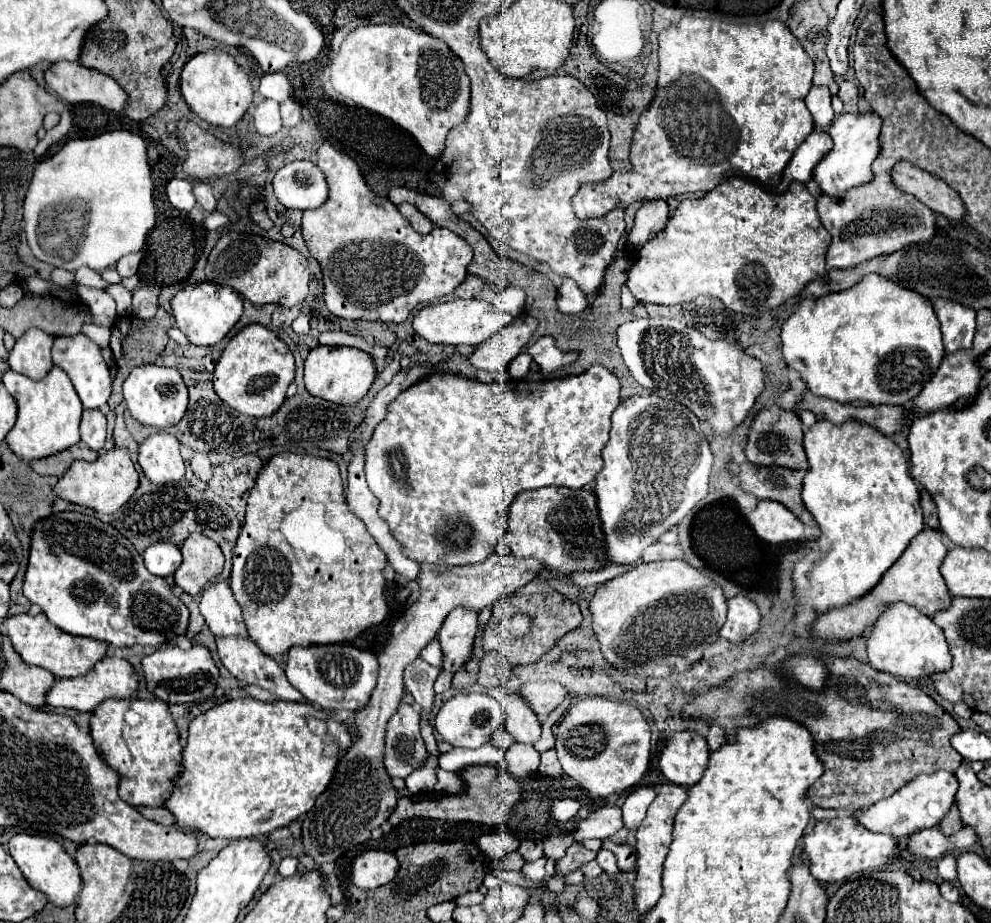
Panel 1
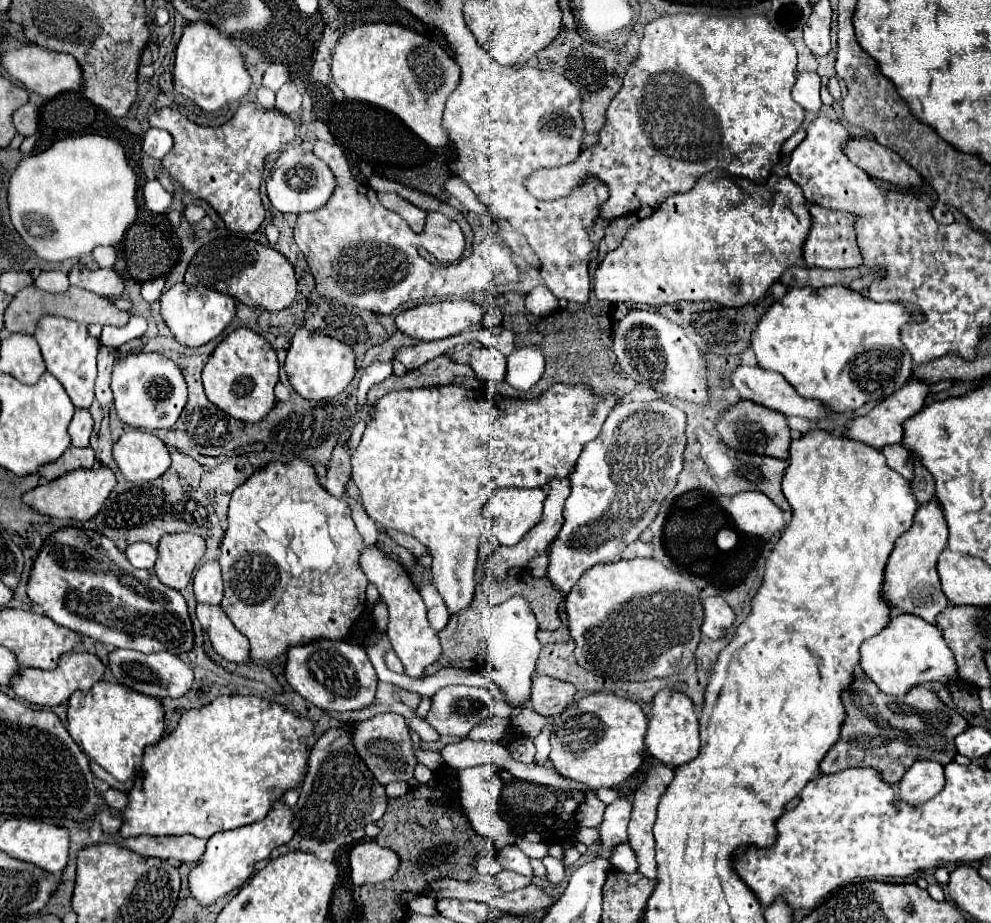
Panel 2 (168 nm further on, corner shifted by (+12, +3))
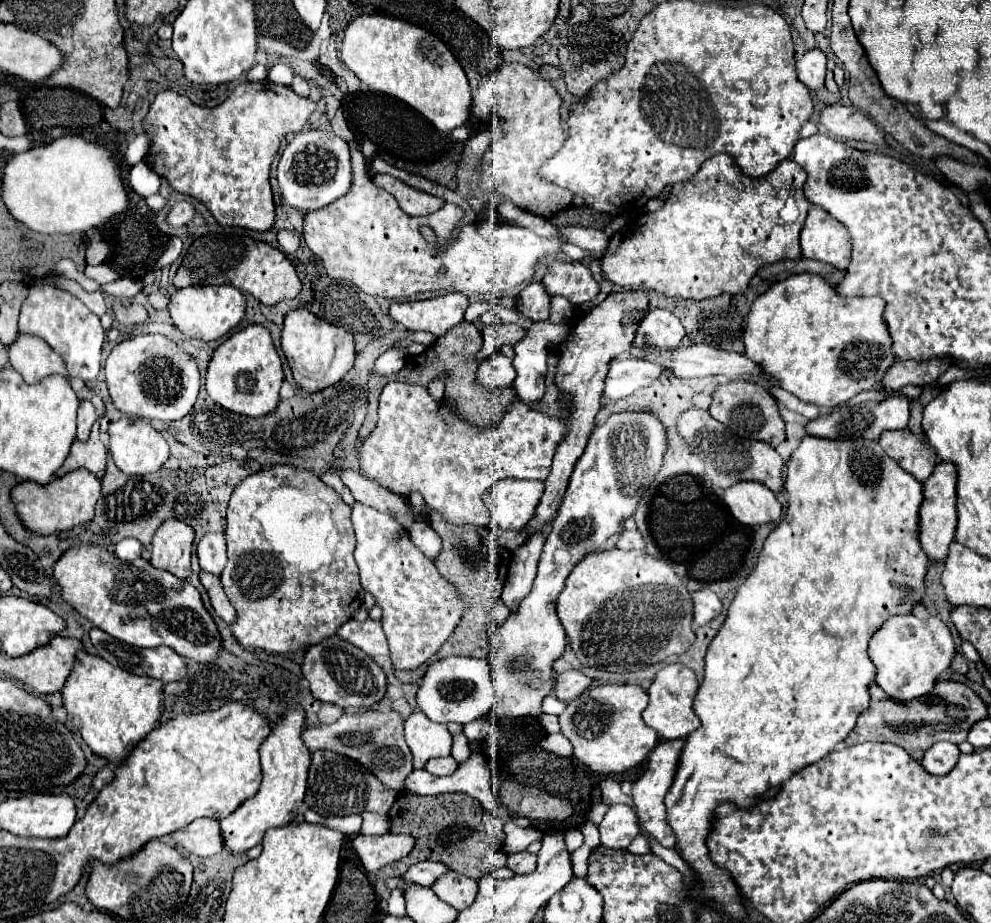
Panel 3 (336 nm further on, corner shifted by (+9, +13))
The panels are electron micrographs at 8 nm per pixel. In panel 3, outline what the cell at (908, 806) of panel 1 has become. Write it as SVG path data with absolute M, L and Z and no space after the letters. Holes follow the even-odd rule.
M936 742L922 758L922 766L934 774L934 776L944 776L948 774L956 762L958 762L960 750L952 742Z

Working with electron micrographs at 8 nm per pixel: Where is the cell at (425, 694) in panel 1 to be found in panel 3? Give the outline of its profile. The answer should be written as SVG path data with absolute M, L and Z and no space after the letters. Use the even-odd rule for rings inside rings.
M366 618L364 622L348 620L344 622L344 626L340 626L340 630L336 630L336 636L360 648L373 660L376 657L388 657L388 643L380 622L374 622L370 618Z

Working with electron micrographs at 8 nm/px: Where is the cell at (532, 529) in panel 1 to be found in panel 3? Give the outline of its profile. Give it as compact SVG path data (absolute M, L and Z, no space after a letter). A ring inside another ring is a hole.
M500 480L484 494L484 504L502 530L522 530L534 518L542 492L540 480Z

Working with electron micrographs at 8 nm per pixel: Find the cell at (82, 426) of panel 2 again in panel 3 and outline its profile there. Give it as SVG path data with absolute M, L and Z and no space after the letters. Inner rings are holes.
M84 400L84 402L80 402L80 408L78 408L78 440L88 440L88 436L90 436L90 428L92 428L92 424L96 422L96 410L94 410L94 406L92 406L92 402L88 402L88 400Z

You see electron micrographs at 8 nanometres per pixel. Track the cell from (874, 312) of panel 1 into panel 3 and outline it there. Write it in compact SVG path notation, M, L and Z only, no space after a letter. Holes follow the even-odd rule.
M794 274L776 282L754 300L742 334L746 358L756 362L764 374L776 378L784 390L802 402L816 404L818 408L836 408L858 392L874 388L894 362L894 354L890 350L892 338L882 320L882 312L884 302L880 298L842 298L816 274ZM872 356L880 358L872 362Z

